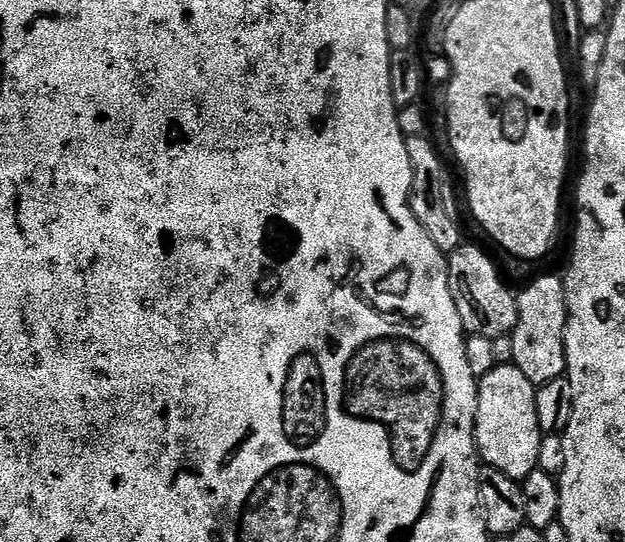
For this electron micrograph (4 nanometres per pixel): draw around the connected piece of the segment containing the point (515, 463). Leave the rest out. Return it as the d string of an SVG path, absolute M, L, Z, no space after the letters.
M514 364L495 366L485 377L478 379L479 399L475 417L475 449L490 469L522 483L539 464L539 445L544 434L537 424L537 387Z

